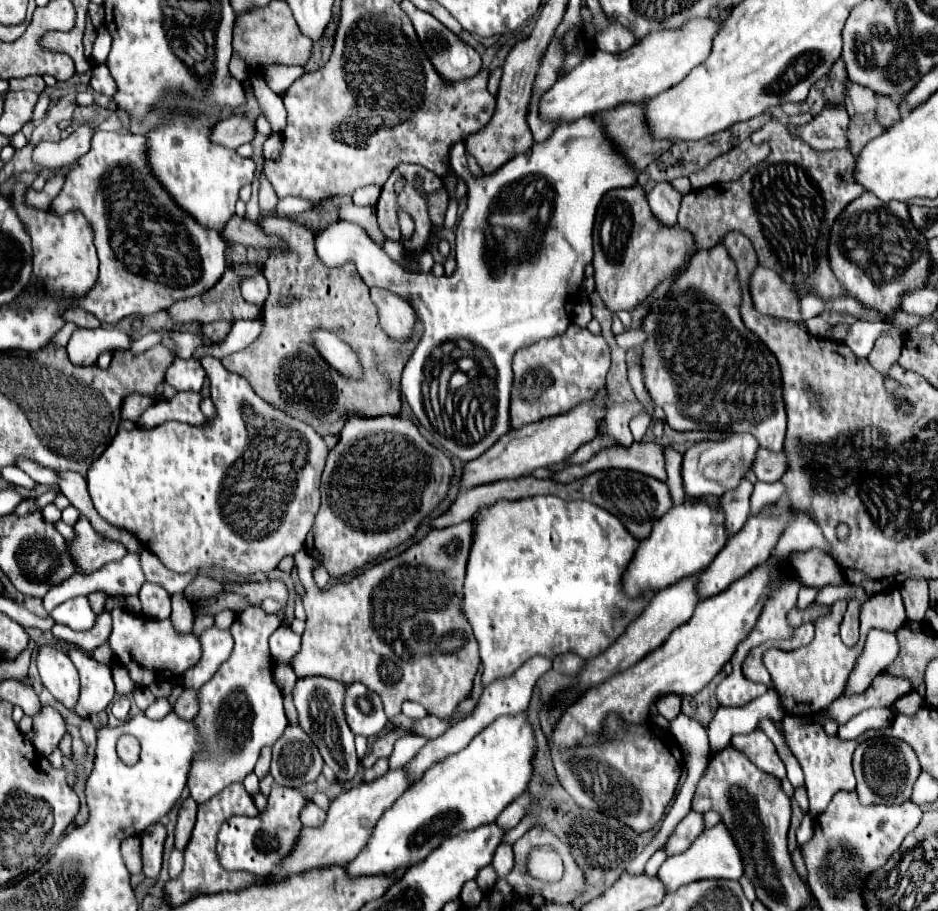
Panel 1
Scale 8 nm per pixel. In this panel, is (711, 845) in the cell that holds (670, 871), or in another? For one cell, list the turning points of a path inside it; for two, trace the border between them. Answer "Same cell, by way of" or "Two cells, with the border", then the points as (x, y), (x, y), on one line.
Same cell, by way of (692, 864)

